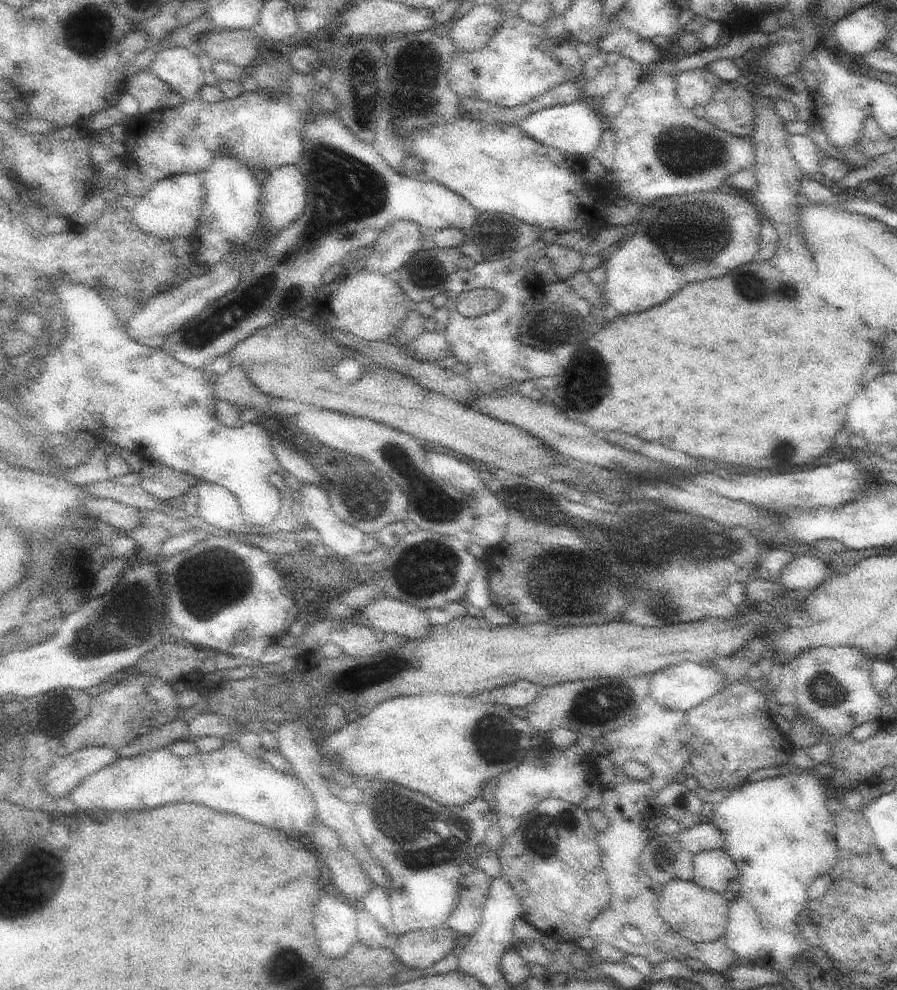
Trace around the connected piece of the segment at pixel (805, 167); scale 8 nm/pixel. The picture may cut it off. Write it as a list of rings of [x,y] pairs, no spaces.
[[[790,135],[789,145],[804,176],[822,178],[820,160],[823,154],[817,147],[818,143],[806,135]]]

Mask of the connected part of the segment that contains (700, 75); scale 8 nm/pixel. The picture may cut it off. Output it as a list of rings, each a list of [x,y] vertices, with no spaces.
[[[708,67],[682,71],[677,78],[677,95],[680,102],[692,110],[695,106],[706,106],[721,81]]]

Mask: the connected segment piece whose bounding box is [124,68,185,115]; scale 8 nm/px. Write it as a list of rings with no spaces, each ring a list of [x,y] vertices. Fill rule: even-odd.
[[[149,68],[126,78],[124,90],[134,95],[142,115],[180,106],[185,100]]]

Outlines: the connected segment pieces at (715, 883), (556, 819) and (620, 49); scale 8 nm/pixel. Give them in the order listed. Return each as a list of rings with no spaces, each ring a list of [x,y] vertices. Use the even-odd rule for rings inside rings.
[[[723,848],[700,851],[693,855],[693,869],[696,884],[718,894],[730,890],[730,880],[736,879],[739,873],[732,857]]]
[[[548,797],[521,818],[516,832],[500,844],[503,877],[520,899],[522,918],[556,942],[576,942],[589,936],[592,921],[611,899],[601,865],[596,827],[582,805]]]
[[[626,26],[610,33],[600,44],[605,53],[618,54],[635,60],[645,68],[645,72],[661,60],[660,48],[656,47],[650,39],[642,38],[637,32]]]

